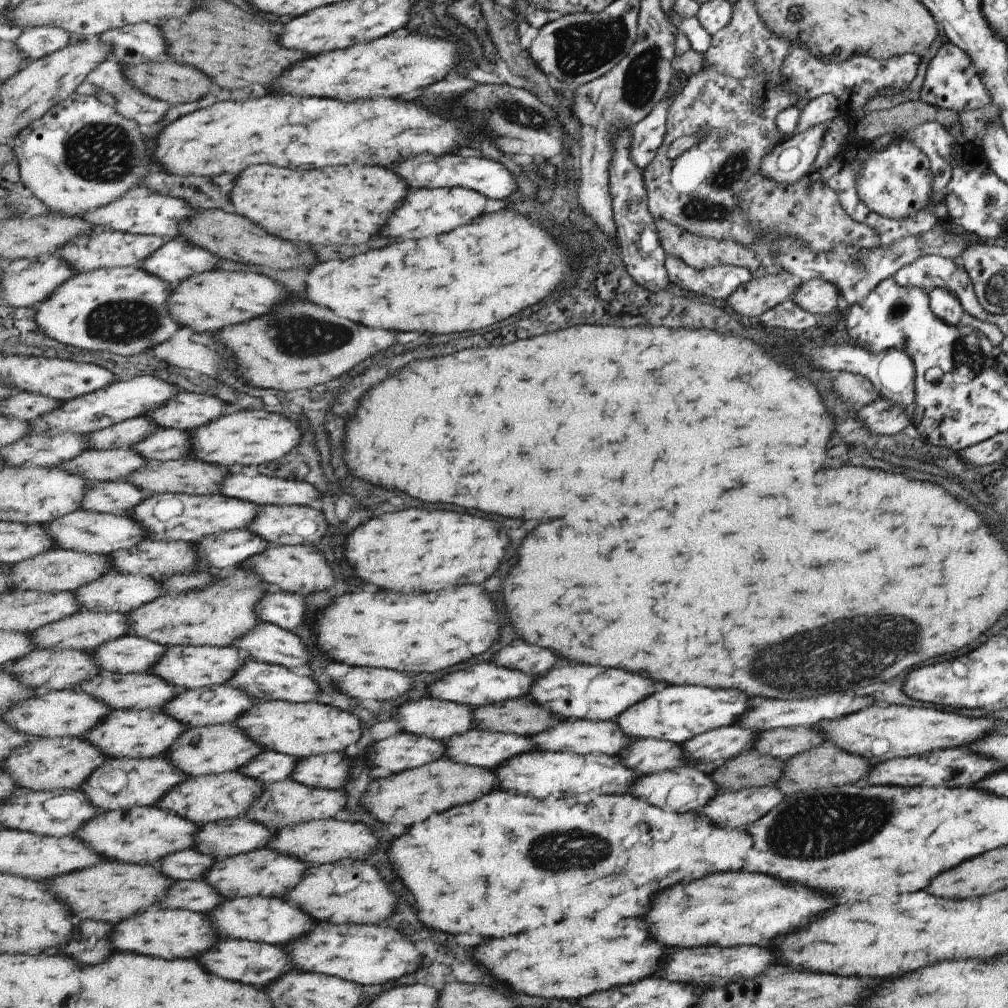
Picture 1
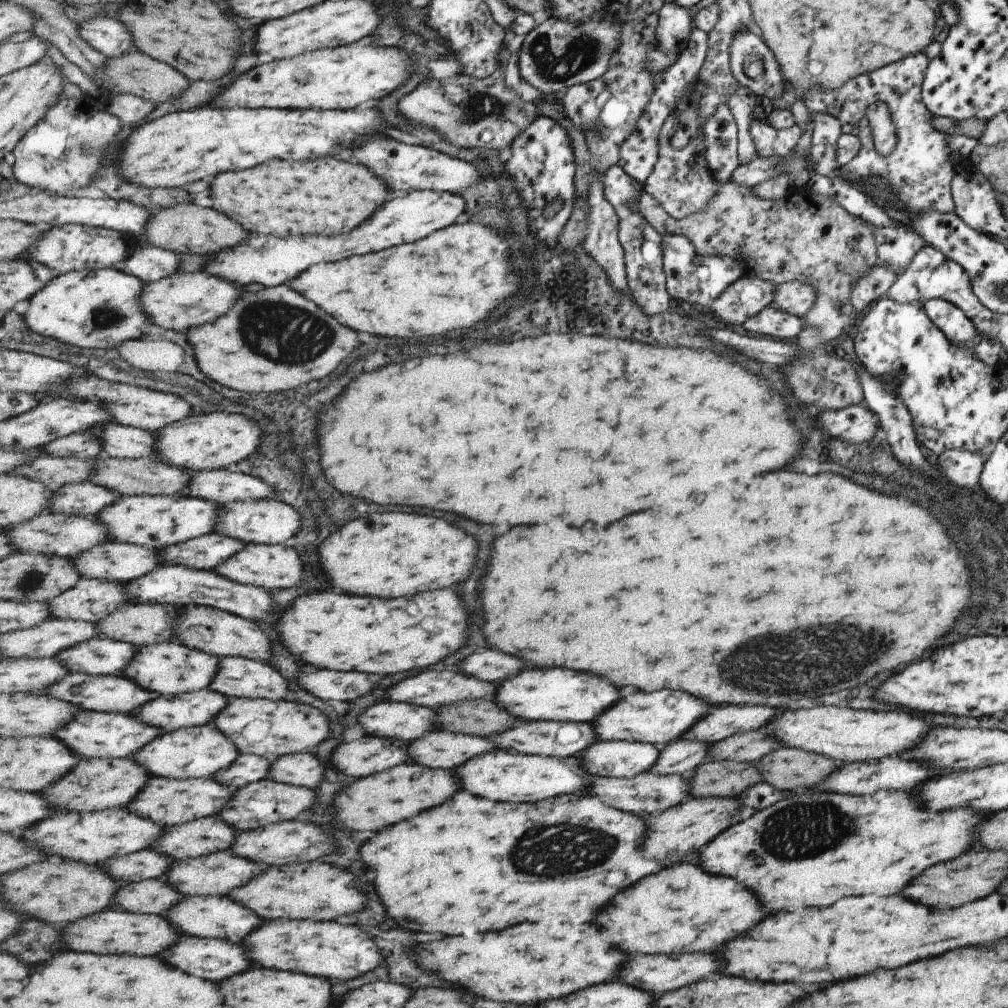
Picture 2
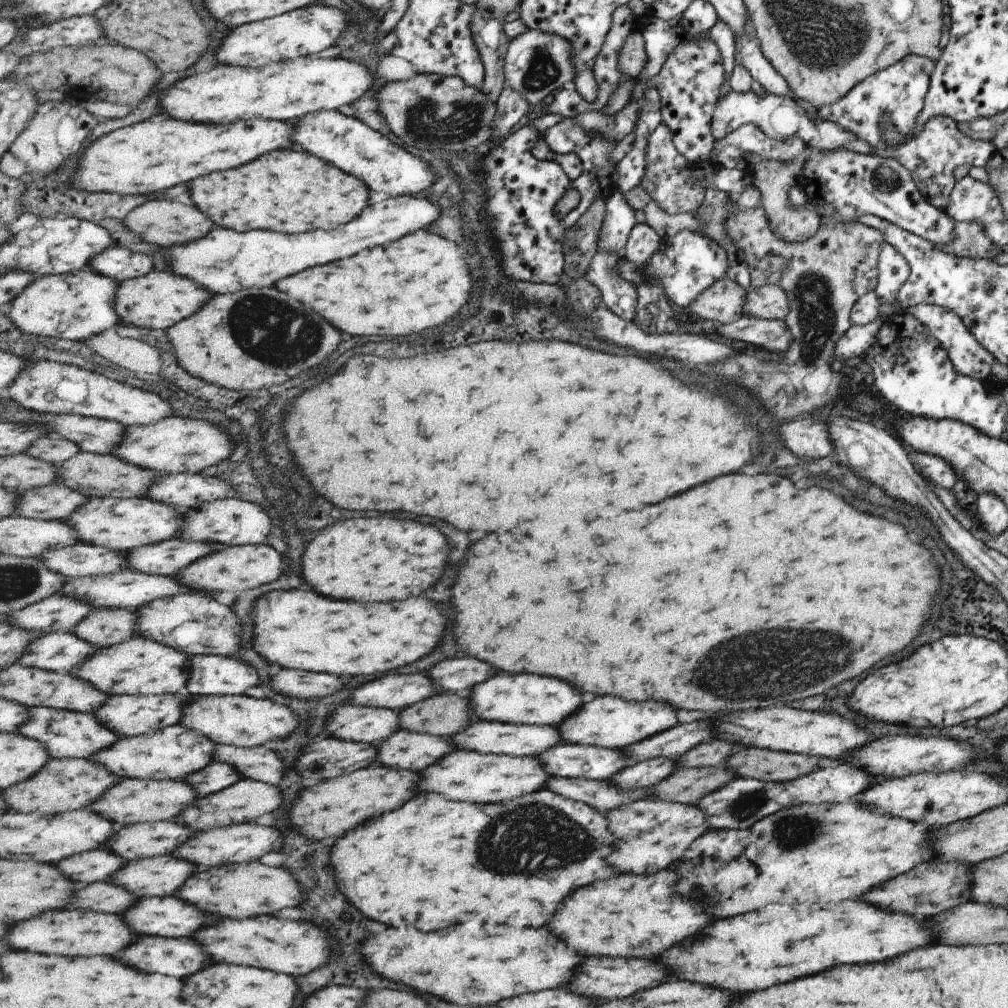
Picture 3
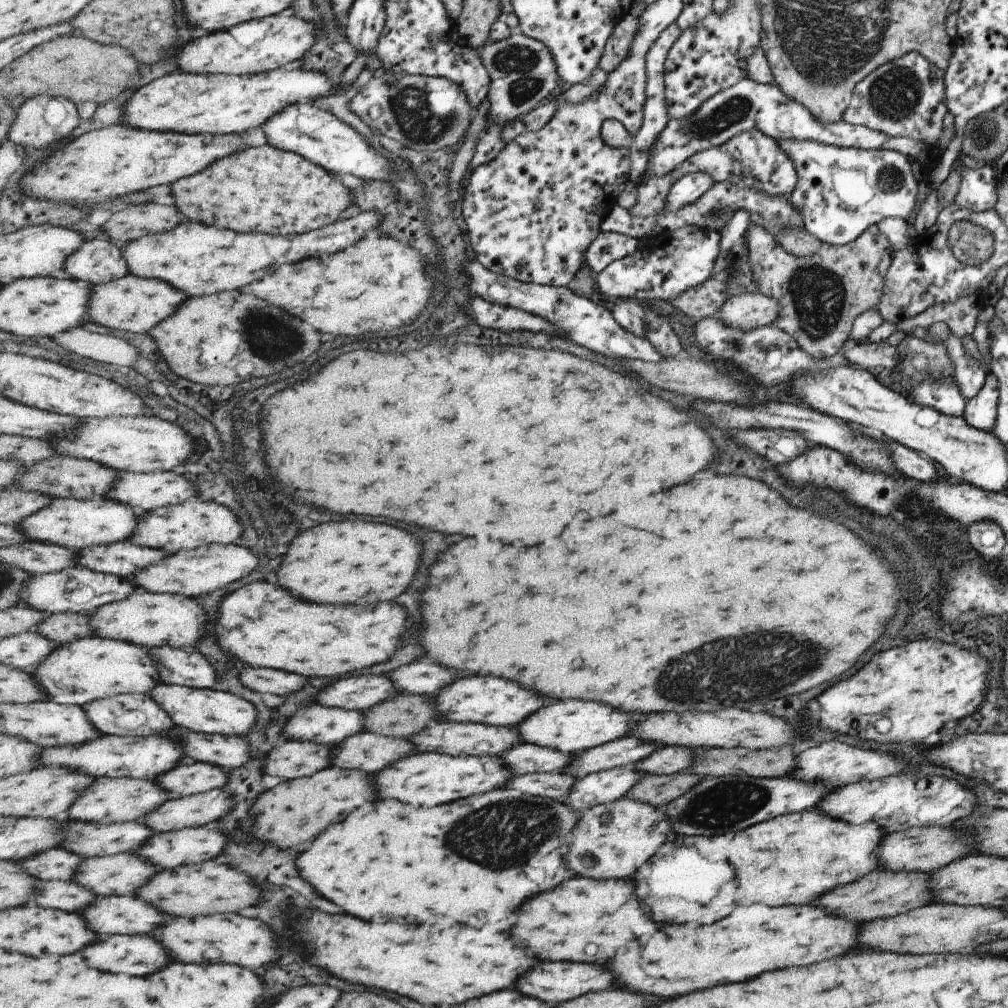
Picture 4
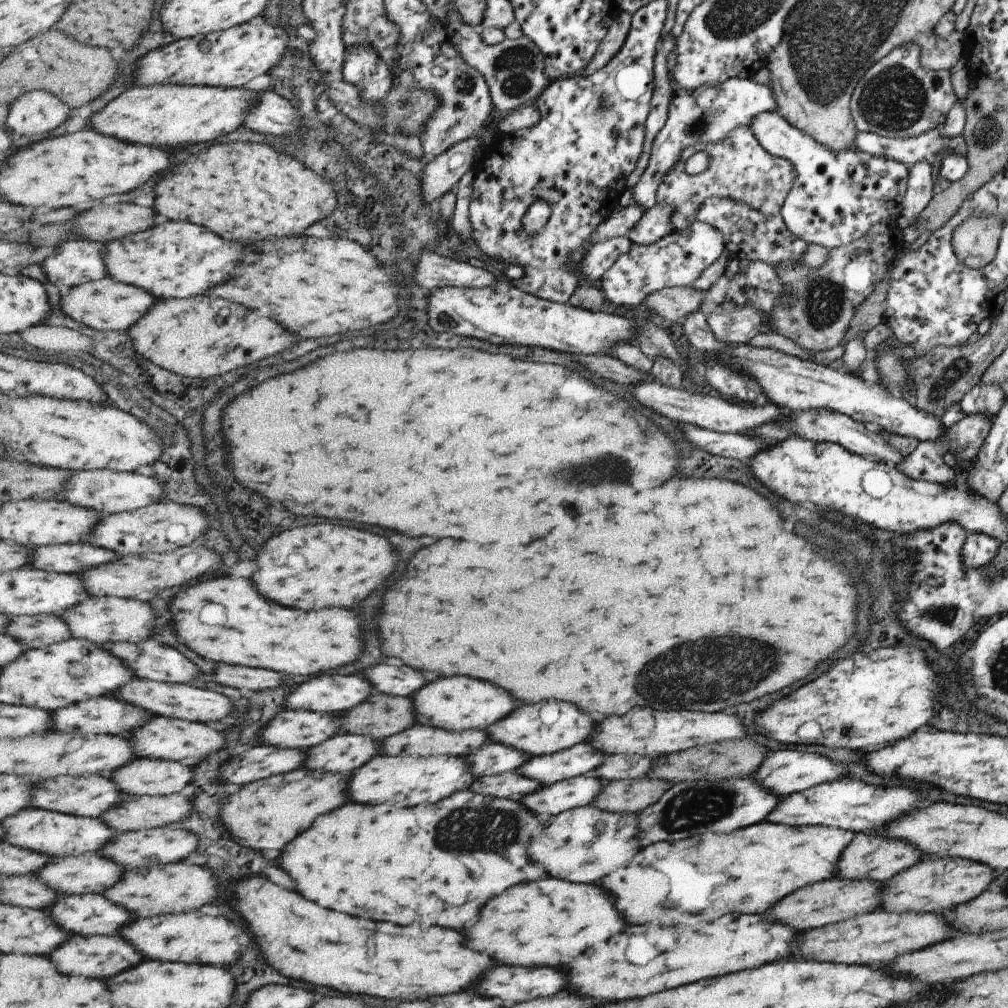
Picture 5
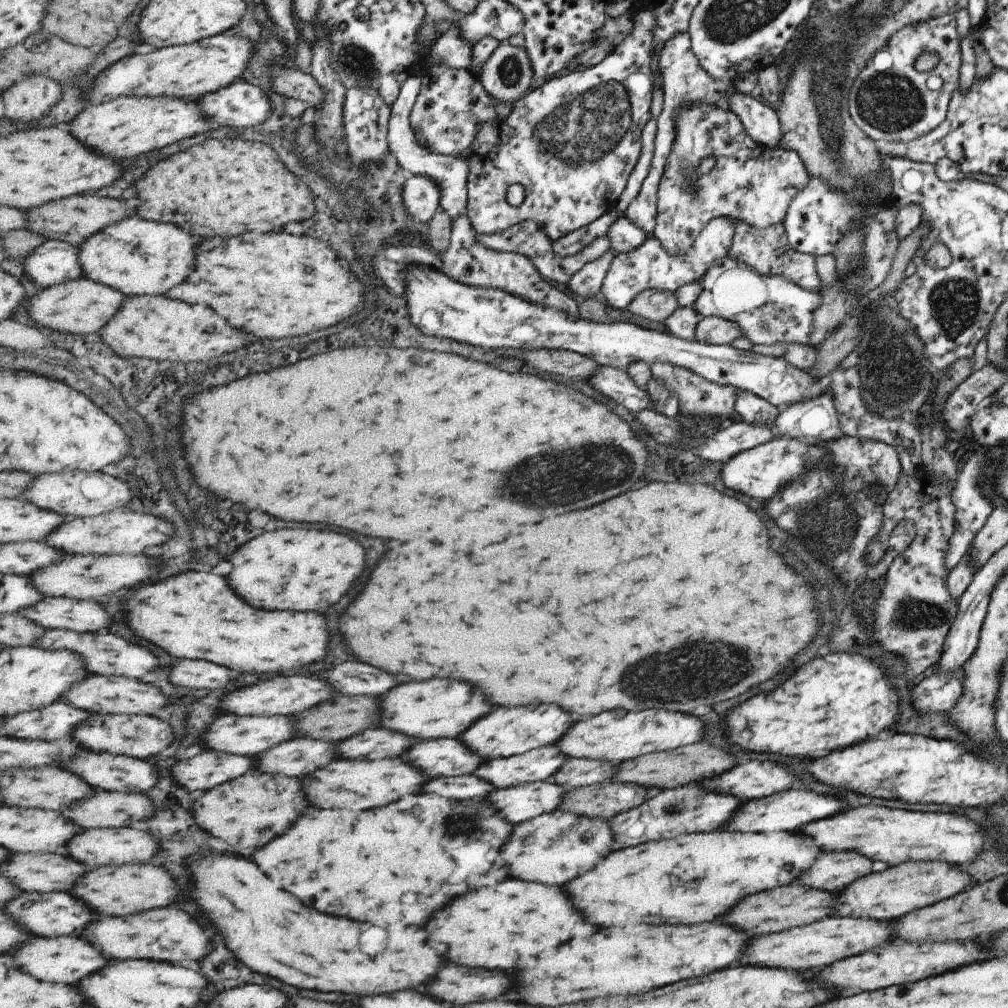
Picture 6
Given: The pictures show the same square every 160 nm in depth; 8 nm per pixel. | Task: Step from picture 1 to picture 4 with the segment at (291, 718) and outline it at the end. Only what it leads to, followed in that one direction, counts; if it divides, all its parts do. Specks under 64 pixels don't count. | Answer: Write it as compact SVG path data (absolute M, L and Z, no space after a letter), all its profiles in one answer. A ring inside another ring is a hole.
M165 682L147 693L168 712L176 726L200 733L225 736L241 736L257 724L257 708L231 692L213 689L193 689L183 685L170 685Z

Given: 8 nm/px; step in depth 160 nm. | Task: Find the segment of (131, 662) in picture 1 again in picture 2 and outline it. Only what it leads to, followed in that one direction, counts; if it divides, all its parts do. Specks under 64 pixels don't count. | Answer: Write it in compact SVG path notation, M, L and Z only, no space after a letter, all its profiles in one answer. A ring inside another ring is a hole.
M97 635L66 648L58 654L58 659L74 673L123 675L136 652L135 645Z

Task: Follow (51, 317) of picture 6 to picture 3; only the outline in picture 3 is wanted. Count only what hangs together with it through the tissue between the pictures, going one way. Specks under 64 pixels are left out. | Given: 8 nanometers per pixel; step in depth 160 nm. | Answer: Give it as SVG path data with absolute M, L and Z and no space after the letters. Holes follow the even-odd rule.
M151 271L145 276L129 279L118 284L117 296L114 300L121 324L140 326L141 328L161 328L167 332L181 323L188 316L195 315L205 307L209 298L215 294L187 277L179 276L173 271Z

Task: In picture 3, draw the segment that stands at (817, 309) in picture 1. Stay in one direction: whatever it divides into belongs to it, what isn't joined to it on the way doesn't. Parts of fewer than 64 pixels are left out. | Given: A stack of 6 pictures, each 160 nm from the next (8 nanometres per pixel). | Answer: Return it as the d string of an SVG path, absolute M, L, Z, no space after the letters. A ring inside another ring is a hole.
M763 285L746 292L743 315L754 319L777 319L783 321L788 311L787 295L777 285Z

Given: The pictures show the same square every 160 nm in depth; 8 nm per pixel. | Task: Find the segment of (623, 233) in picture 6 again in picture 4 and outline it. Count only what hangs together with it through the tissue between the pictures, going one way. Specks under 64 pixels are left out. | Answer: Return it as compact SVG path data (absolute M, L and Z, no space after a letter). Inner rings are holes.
M703 172L685 174L674 184L670 198L667 200L666 212L677 212L683 206L695 203L711 186L713 186L713 180Z

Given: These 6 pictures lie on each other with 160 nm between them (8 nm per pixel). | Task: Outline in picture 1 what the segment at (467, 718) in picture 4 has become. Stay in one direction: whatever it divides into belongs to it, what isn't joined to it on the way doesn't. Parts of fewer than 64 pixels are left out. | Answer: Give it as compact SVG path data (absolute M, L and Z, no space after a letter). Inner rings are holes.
M561 660L559 668L552 668L545 675L535 678L527 698L562 719L587 719L590 721L615 721L635 703L649 698L658 688L653 680L613 668L583 666Z

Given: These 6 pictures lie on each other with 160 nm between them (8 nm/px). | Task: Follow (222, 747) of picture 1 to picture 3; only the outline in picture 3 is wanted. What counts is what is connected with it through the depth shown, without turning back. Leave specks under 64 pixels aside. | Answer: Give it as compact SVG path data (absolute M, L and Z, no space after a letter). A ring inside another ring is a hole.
M179 723L144 735L123 737L114 746L97 751L89 760L122 779L183 781L186 776L214 762L215 751L217 742Z

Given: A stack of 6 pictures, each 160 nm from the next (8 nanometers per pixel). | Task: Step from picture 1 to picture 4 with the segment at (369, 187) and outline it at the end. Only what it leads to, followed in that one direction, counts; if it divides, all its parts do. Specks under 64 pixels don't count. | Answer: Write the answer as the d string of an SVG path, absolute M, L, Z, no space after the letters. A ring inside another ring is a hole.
M265 144L263 148L247 148L241 154L227 156L227 160L219 160L219 164L213 164L195 176L177 181L171 190L181 213L205 224L231 228L235 232L267 232L283 236L305 234L323 224L337 222L339 214L346 214L347 208L354 203L354 194L349 188L305 158L271 144Z

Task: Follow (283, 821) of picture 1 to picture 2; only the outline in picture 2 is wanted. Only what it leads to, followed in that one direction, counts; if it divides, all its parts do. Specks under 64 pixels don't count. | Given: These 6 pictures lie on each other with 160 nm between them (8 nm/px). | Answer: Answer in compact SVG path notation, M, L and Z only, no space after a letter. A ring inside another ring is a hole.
M265 778L237 790L237 795L230 800L227 808L217 816L222 818L227 824L234 826L239 833L242 833L251 829L263 828L271 823L293 821L293 818L297 818L301 812L309 810L315 804L315 798L317 796L315 796L312 788L303 785L280 783L273 779Z

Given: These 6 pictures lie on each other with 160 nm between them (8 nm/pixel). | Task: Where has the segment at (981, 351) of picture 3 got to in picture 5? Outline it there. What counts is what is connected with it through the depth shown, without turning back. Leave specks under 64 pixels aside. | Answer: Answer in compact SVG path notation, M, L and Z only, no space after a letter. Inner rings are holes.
M981 382L971 387L958 402L958 409L965 415L985 414L993 420L998 410L1007 400L999 385L988 385Z

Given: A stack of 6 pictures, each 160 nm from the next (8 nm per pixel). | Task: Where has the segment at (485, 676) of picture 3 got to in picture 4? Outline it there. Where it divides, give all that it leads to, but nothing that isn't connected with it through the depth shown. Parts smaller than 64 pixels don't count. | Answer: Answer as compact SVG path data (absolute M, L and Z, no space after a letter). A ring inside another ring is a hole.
M427 658L415 660L413 664L405 664L389 676L399 692L414 695L436 696L445 687L451 686L455 680L451 670Z

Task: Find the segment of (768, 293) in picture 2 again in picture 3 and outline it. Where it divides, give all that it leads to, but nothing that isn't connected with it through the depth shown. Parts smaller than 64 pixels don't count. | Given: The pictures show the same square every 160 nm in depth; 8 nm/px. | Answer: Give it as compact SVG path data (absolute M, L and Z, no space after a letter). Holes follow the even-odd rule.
M719 279L713 286L701 292L688 307L695 316L703 320L715 320L720 324L730 323L743 313L746 292L731 279Z

